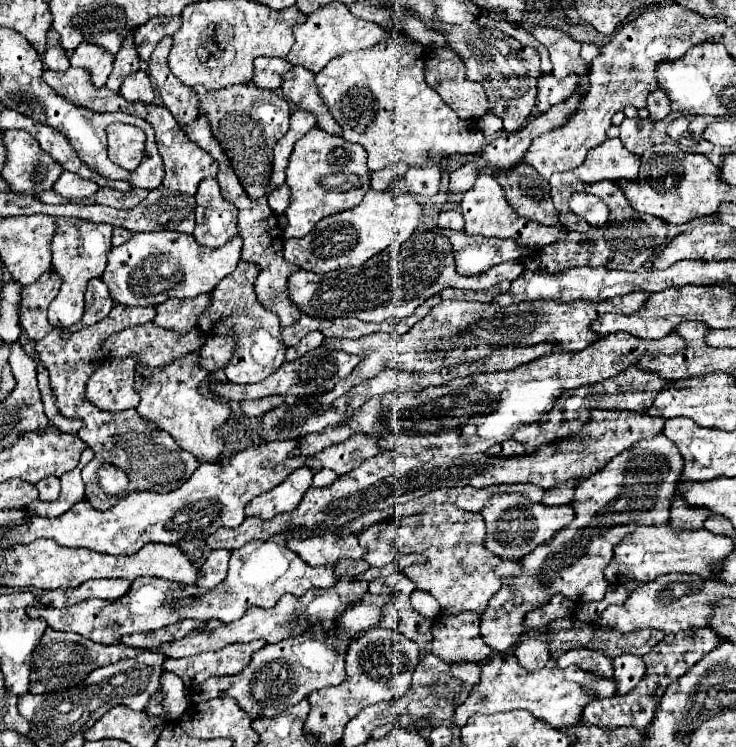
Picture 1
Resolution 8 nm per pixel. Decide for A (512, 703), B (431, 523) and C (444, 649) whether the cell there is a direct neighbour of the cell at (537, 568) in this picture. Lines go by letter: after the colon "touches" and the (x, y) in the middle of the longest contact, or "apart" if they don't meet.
A: touches (503, 651)
B: touches (502, 584)
C: touches (482, 636)

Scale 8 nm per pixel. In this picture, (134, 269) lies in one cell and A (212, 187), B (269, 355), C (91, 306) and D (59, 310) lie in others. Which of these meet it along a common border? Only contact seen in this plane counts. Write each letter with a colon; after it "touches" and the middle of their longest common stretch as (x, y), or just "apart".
A: touches (208, 246)
B: touches (226, 276)
C: touches (108, 289)
D: touches (107, 261)

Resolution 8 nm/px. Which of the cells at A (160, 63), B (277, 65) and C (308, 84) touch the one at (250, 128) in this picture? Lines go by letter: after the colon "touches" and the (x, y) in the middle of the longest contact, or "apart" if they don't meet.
A: touches (197, 100)
B: touches (262, 87)
C: touches (285, 99)

